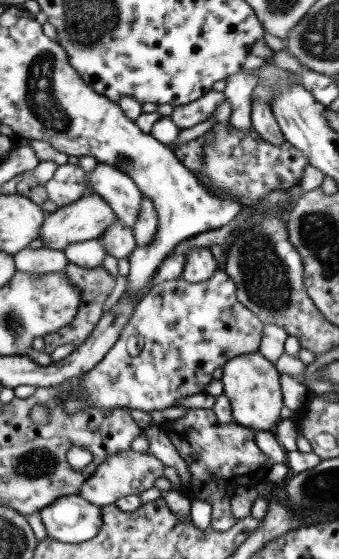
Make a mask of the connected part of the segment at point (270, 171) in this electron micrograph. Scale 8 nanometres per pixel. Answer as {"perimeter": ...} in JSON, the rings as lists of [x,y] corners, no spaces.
{"perimeter":[[[232,123],[216,124],[212,127],[212,142],[202,146],[204,156],[200,161],[205,166],[200,170],[200,179],[209,185],[211,191],[238,198],[240,201],[256,201],[270,194],[270,191],[286,191],[296,185],[300,186],[308,158],[293,147],[288,141],[284,144],[270,144],[252,130],[242,132]]]}

